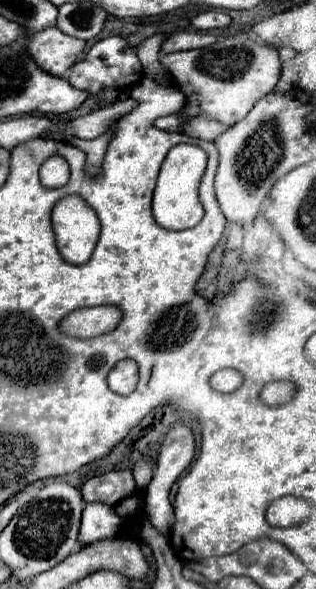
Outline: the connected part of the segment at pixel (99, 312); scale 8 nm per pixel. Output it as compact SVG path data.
M103 305L69 313L59 329L69 337L99 337L113 331L121 323L121 309Z

